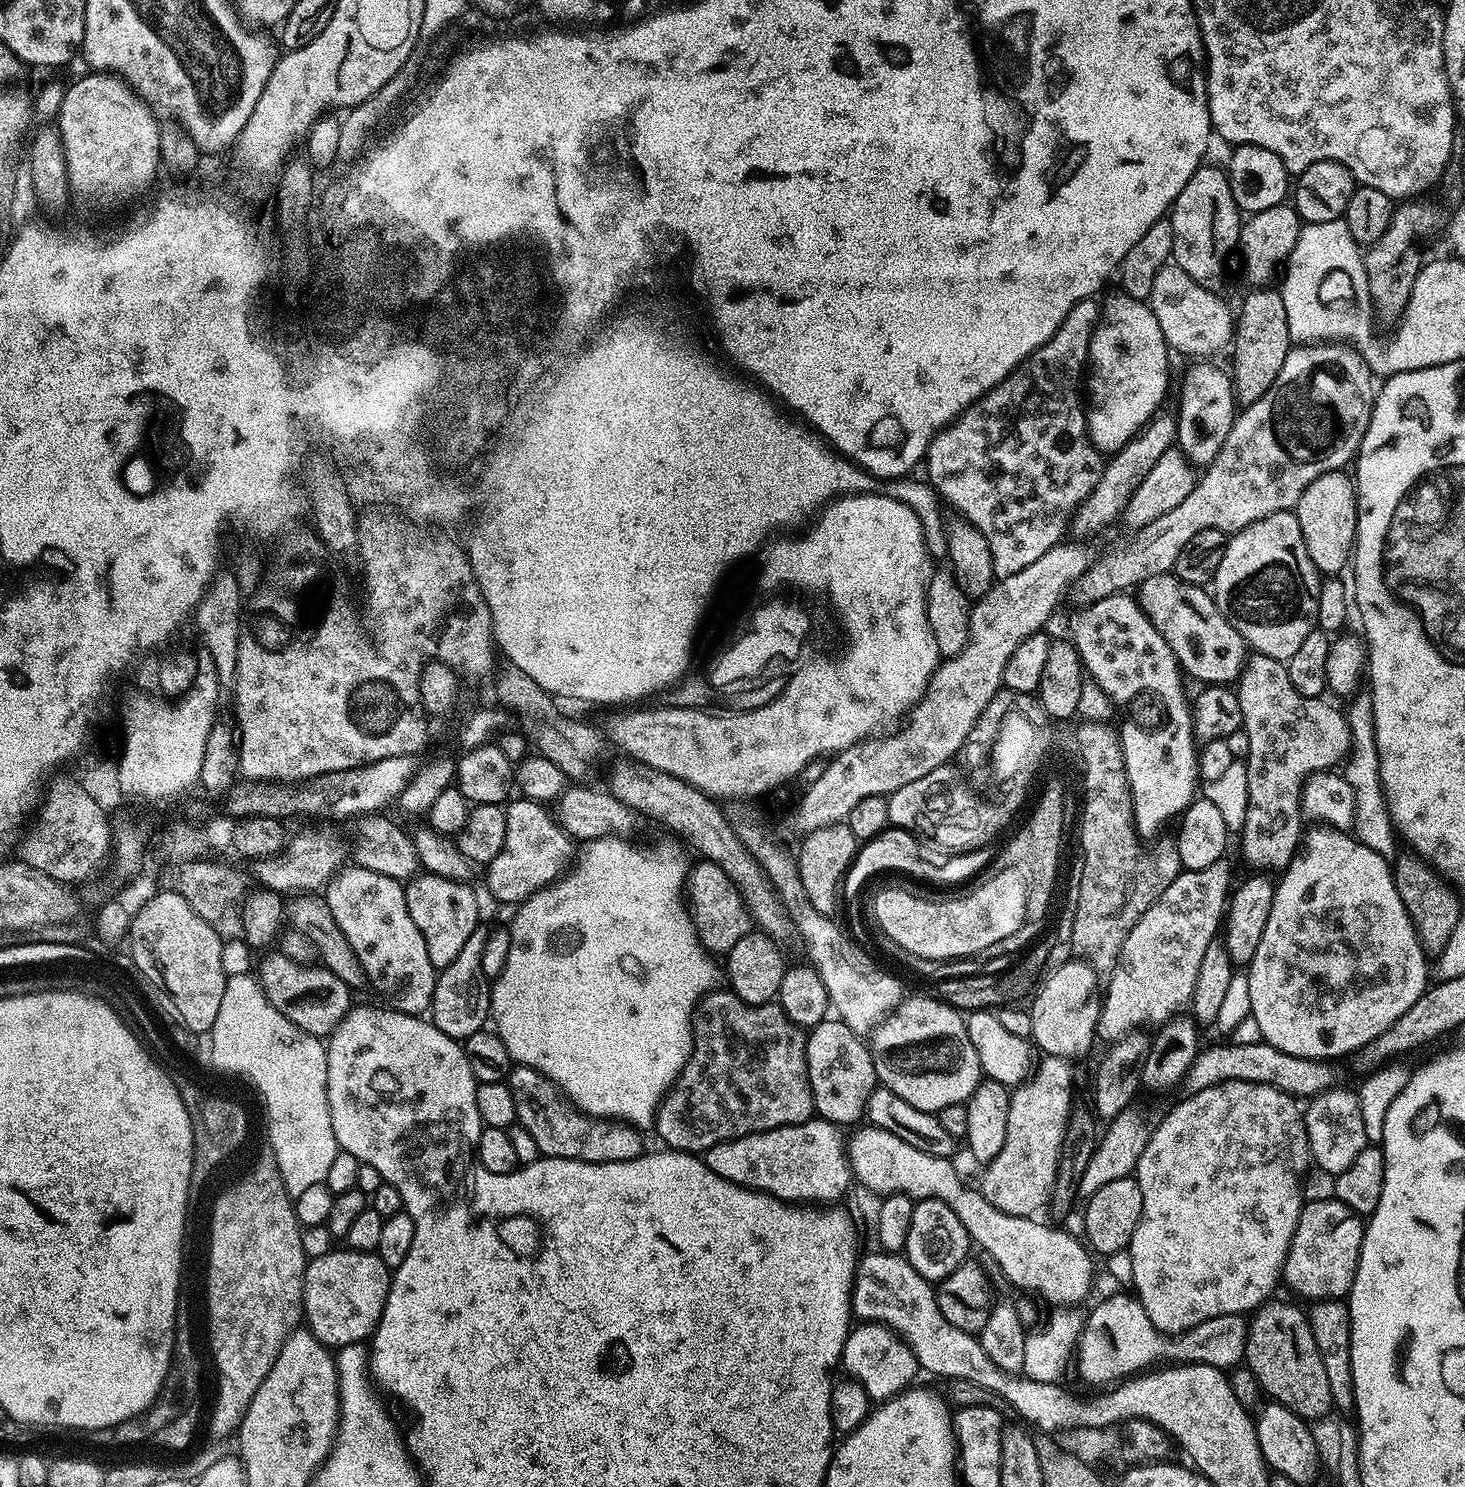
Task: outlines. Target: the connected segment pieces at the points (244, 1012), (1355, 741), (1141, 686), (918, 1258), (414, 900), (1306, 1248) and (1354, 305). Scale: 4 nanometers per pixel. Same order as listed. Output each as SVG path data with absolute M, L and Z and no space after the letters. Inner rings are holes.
M246 973L228 977L226 990L222 990L222 1003L220 1003L218 1009L218 1018L214 1018L210 1039L212 1039L213 1066L220 1072L229 1072L232 1076L245 1076L260 1091L260 1096L264 1099L264 1112L268 1115L267 1143L273 1150L273 1158L278 1162L278 1170L282 1174L282 1182L286 1186L288 1195L295 1198L298 1194L303 1194L308 1187L323 1184L326 1174L330 1174L330 1166L334 1162L338 1151L338 1145L334 1138L334 1126L330 1126L330 1106L328 1105L328 1087L326 1086L326 1058L328 1057L328 1050L325 1041L319 1036L306 1034L306 1030L302 1030L294 1022L290 1022L290 1018L282 1015L270 1002L270 998L266 998L259 979L255 975Z
M1357 693L1349 704L1351 706L1349 709L1347 708L1345 716L1349 726L1351 726L1352 751L1347 757L1342 775L1345 780L1350 782L1351 788L1355 790L1356 810L1352 828L1356 839L1362 841L1364 845L1369 846L1376 853L1380 853L1386 858L1392 858L1398 852L1398 847L1396 848L1397 837L1380 772L1371 693Z
M1115 593L1078 610L1070 620L1069 637L1090 680L1101 687L1113 705L1128 704L1148 691L1157 696L1164 707L1165 720L1161 728L1151 732L1148 728L1128 724L1118 732L1132 795L1136 835L1156 836L1197 798L1202 780L1193 705L1183 688L1185 673L1169 643L1133 595Z
M929 1198L927 1200L916 1200L912 1206L912 1217L910 1218L910 1234L904 1243L903 1255L926 1278L929 1282L939 1282L946 1279L958 1266L969 1259L970 1241L966 1226L946 1206L946 1202Z
M417 874L404 884L406 910L410 910L414 926L422 930L422 938L426 938L426 951L430 953L430 962L437 970L450 966L450 962L458 958L466 938L470 938L470 934L474 934L481 923L480 904L472 890L467 884L431 874Z
M1335 1198L1312 1200L1300 1209L1298 1226L1284 1259L1282 1280L1308 1302L1340 1300L1352 1290L1364 1241L1365 1221Z
M1352 248L1352 262L1350 272L1344 274L1332 274L1325 280L1282 280L1280 288L1282 298L1286 302L1286 322L1290 326L1290 338L1300 346L1319 344L1321 342L1343 342L1352 348L1358 344L1380 344L1376 340L1377 325L1372 325L1372 312L1374 313L1374 301L1370 294L1370 286L1366 276L1364 265L1364 252Z

